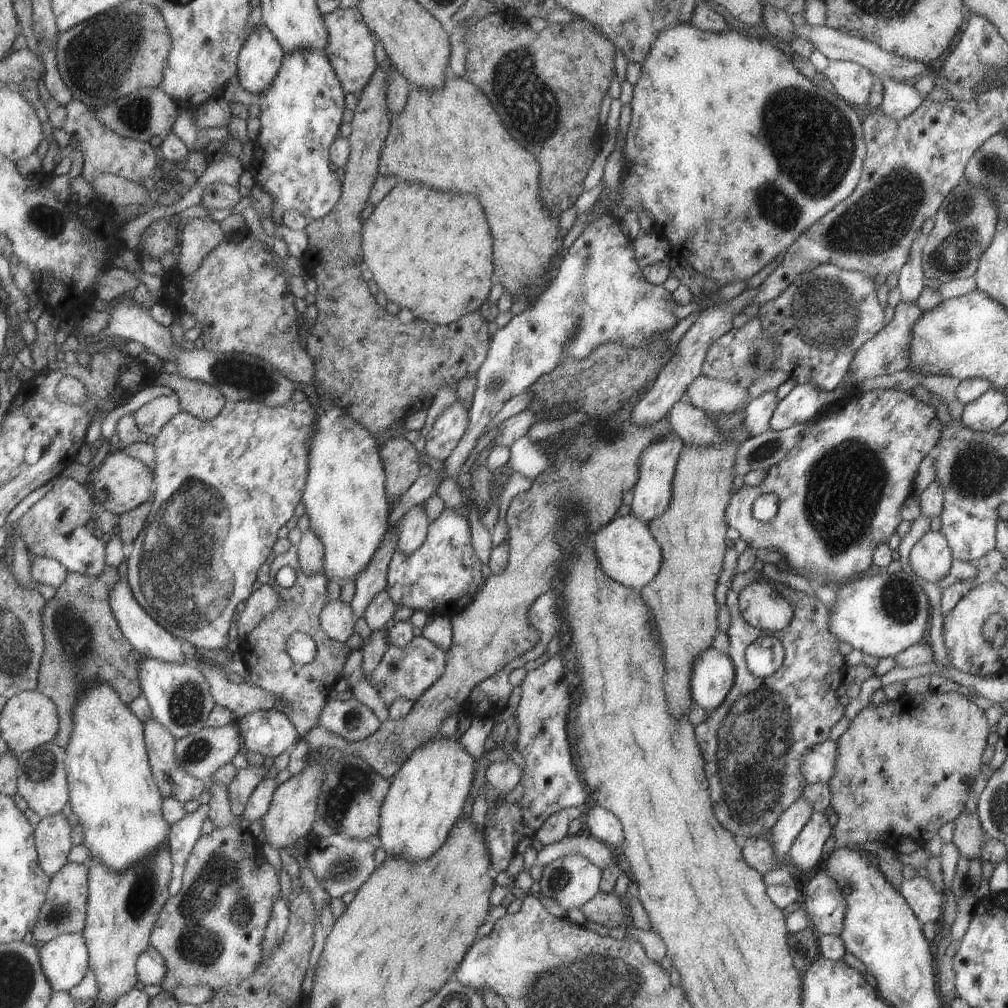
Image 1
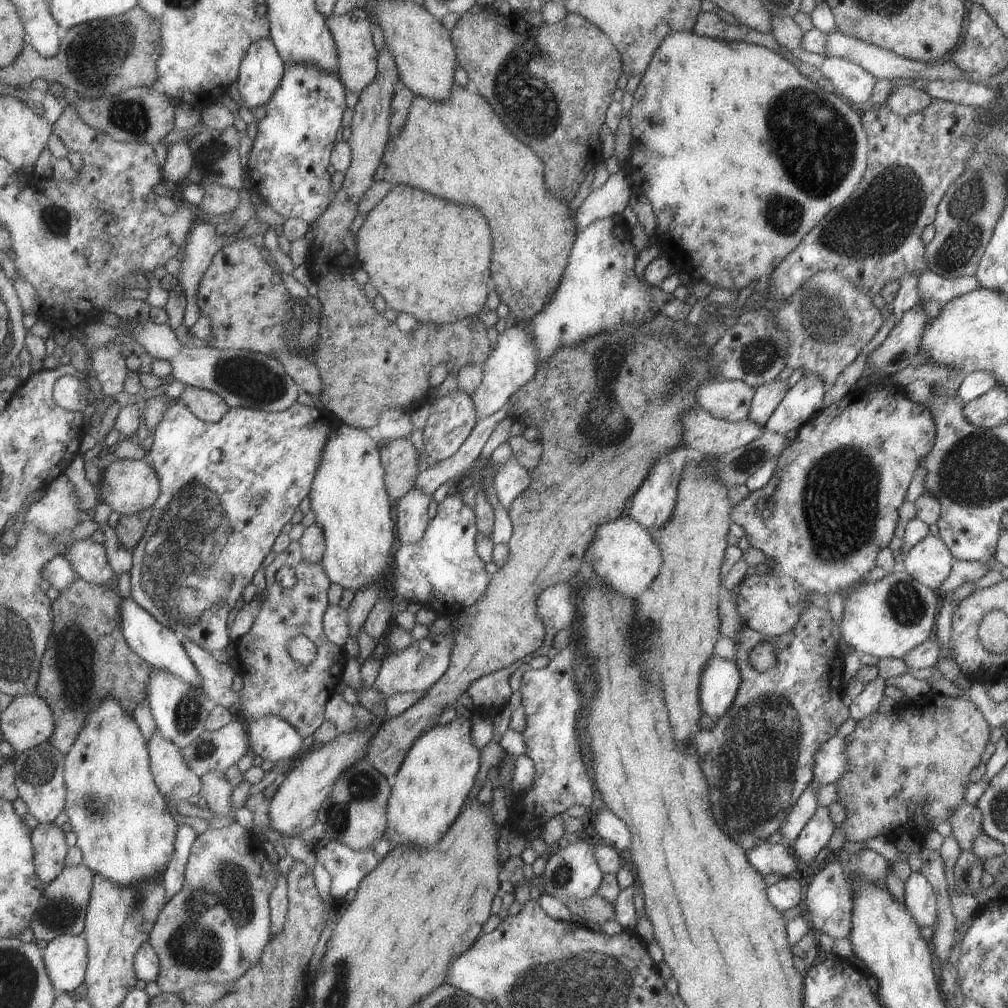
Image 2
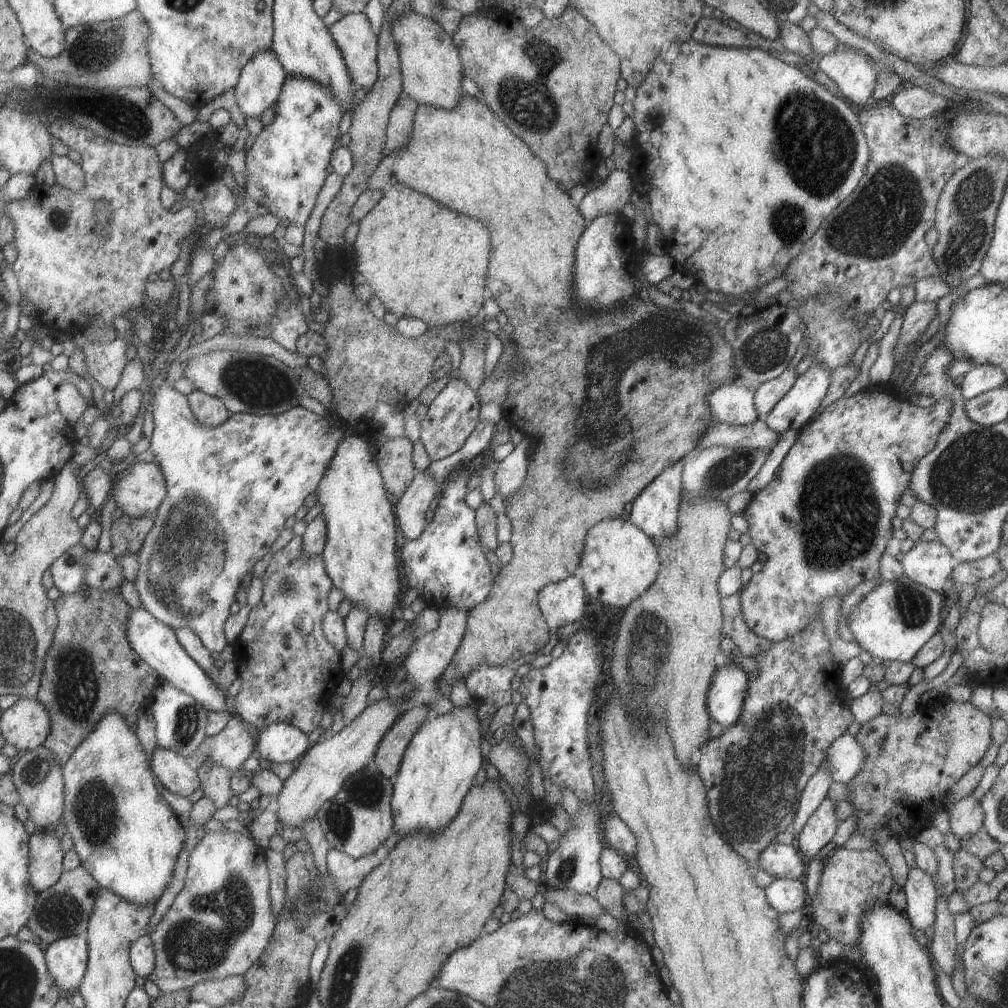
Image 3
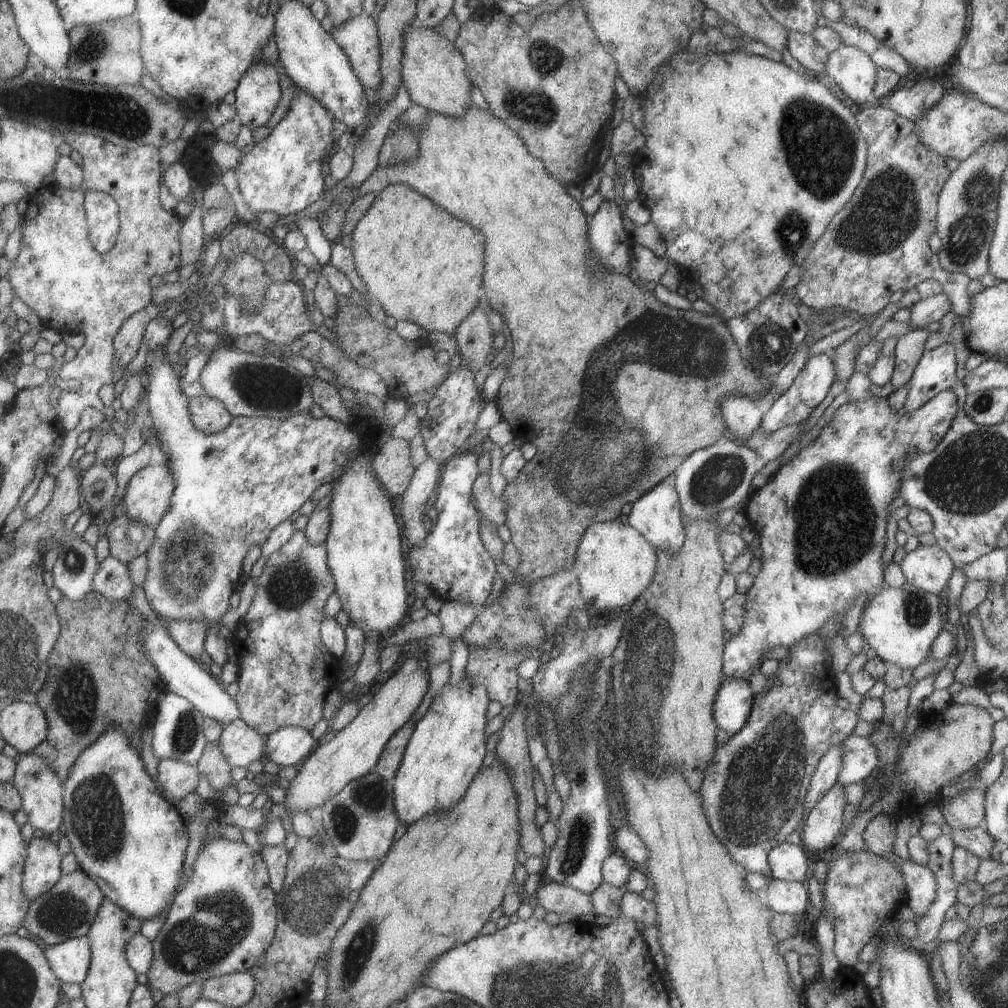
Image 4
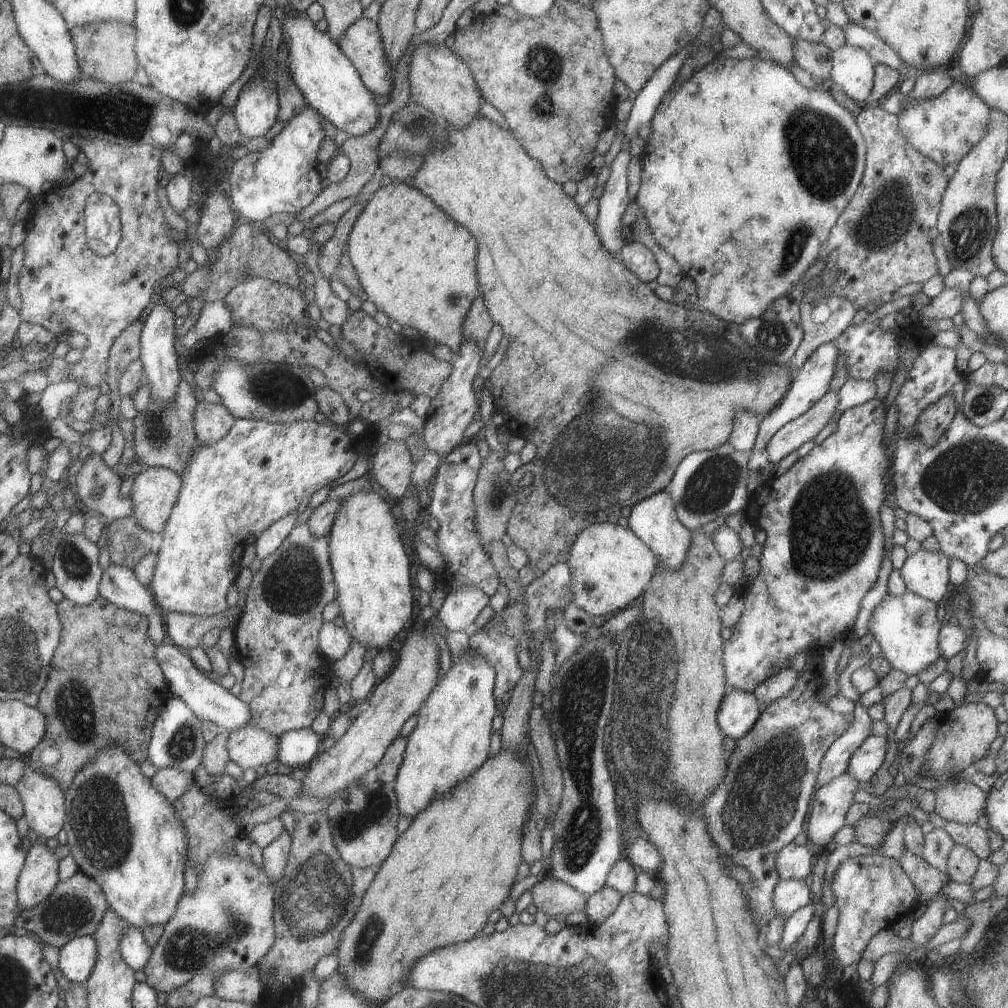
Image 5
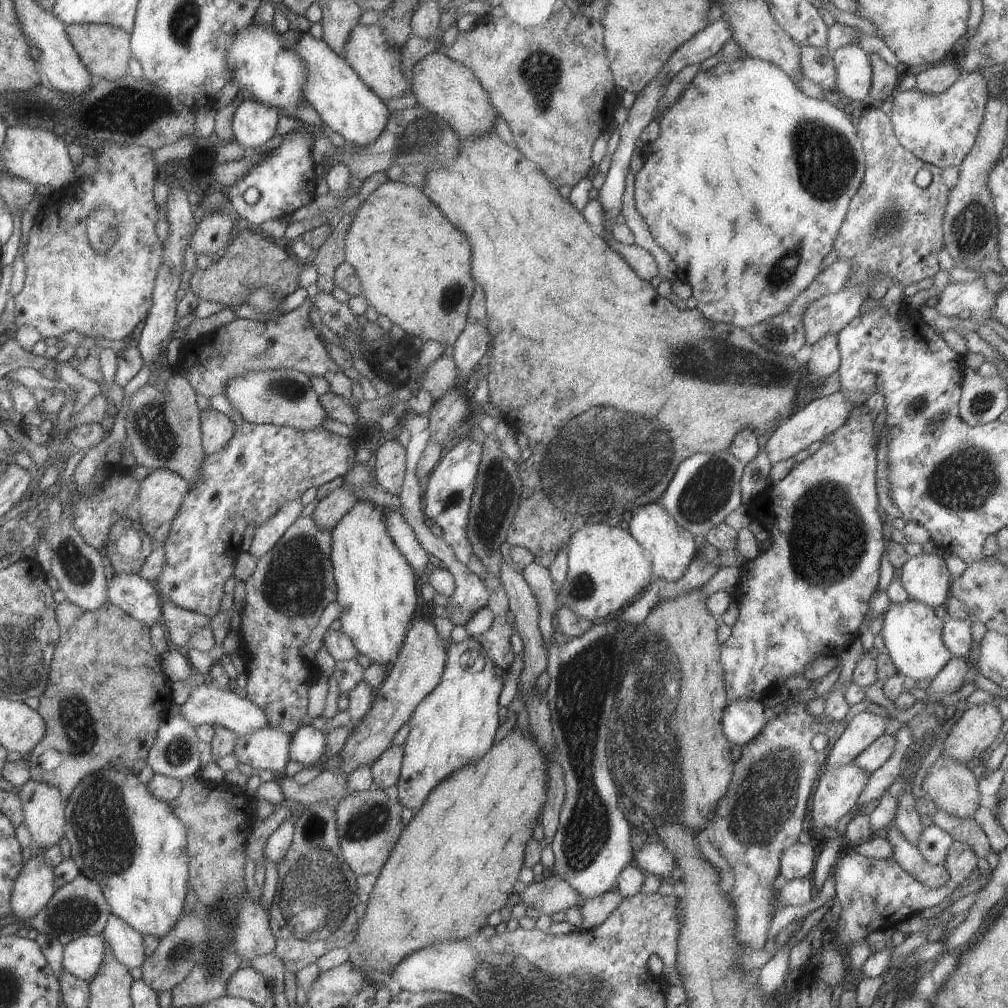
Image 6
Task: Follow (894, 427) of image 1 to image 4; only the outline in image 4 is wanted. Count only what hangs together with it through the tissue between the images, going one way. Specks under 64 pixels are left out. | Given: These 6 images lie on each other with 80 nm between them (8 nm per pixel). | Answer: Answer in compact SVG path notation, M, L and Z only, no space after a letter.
M952 390L938 392L931 400L928 400L923 406L915 410L908 411L903 407L893 409L885 397L871 397L859 399L858 401L847 401L840 405L832 414L832 419L819 432L814 440L807 445L803 445L787 463L782 464L770 478L770 480L757 490L751 491L743 506L744 516L751 521L755 528L756 536L759 537L761 548L761 568L754 577L750 588L744 592L743 624L737 634L731 636L730 640L724 644L722 652L722 671L725 677L729 679L748 680L749 674L761 665L760 654L772 646L783 646L789 648L799 639L816 633L816 630L831 615L837 615L840 618L853 598L861 592L870 592L880 590L884 584L882 577L881 552L885 546L885 525L887 522L887 506L893 498L900 492L901 477L903 474L904 462L913 455L929 452L944 437L947 430L950 429L953 417L956 413L956 396Z

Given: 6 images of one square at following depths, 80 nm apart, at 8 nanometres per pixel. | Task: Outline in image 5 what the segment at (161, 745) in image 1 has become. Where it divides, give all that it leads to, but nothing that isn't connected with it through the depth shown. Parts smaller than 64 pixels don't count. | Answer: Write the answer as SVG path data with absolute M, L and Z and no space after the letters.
M174 766L158 768L150 781L157 792L160 792L168 801L173 802L193 782L193 772L190 773Z

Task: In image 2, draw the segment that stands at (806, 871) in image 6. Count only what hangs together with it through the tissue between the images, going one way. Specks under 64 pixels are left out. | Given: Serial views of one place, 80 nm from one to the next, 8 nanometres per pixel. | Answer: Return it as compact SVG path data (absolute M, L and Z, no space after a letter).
M761 842L759 846L746 852L747 862L765 877L769 874L777 874L789 877L796 872L797 862L791 846L783 844L771 844Z

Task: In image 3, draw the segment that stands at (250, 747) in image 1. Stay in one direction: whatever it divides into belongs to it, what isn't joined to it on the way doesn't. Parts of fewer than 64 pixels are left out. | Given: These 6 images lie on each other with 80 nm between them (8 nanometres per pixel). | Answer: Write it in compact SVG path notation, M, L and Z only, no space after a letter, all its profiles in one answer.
M272 722L258 730L254 740L255 756L270 763L295 764L312 742L298 728L284 722Z

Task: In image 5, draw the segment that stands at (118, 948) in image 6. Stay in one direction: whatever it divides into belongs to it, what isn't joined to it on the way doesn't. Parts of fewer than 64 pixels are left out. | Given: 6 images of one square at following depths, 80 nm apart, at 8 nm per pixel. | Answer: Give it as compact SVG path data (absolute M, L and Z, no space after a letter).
M128 926L119 941L121 958L134 972L144 970L150 957L152 947L143 938L141 931L134 926Z

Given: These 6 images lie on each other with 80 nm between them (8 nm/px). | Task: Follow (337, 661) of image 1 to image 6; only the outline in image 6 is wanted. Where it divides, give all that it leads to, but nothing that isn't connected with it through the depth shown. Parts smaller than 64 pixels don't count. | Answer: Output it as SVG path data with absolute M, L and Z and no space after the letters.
M299 516L281 538L257 559L253 573L244 582L245 601L241 608L239 629L233 636L238 654L243 657L245 663L247 681L244 698L264 712L267 727L290 734L308 724L308 688L318 674L318 668L303 657L299 650L311 630L317 626L321 611L329 602L336 600L330 542L330 531L316 527L310 516Z

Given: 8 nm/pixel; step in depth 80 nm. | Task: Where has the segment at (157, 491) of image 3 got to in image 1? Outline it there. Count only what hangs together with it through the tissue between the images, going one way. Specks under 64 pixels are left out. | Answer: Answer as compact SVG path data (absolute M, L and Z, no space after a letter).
M118 450L113 454L109 454L109 456L105 456L101 465L90 475L88 486L93 501L101 504L105 512L118 517L133 510L133 508L137 508L139 504L152 500L149 486L153 480L154 475L149 472L143 462L129 458L125 452Z

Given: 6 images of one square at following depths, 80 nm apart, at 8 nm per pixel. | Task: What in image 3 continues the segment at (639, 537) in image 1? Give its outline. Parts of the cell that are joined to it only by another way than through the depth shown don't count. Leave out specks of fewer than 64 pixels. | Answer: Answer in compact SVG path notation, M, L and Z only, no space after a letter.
M605 518L589 528L584 536L577 576L581 579L587 600L591 598L603 606L619 609L649 588L659 567L658 552L640 528L629 520Z

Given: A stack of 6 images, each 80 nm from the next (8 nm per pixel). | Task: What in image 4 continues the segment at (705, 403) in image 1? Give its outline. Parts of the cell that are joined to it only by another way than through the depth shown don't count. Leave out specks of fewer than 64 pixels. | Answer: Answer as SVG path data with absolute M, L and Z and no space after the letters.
M725 395L718 405L726 428L732 432L731 441L742 444L759 428L763 412L751 397Z

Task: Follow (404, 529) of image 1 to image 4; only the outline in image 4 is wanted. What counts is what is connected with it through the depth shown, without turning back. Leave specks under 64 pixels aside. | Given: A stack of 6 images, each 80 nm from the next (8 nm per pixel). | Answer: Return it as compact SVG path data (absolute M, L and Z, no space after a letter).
M428 456L414 468L408 487L401 495L399 514L410 546L420 545L425 538L426 532L421 518L427 509L427 498L436 492L441 471L441 464Z

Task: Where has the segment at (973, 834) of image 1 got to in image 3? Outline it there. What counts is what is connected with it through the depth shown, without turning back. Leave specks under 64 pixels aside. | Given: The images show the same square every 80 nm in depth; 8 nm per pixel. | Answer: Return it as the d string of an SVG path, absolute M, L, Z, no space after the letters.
M971 794L963 797L945 810L948 814L950 832L958 839L966 839L983 828L984 814L978 801Z

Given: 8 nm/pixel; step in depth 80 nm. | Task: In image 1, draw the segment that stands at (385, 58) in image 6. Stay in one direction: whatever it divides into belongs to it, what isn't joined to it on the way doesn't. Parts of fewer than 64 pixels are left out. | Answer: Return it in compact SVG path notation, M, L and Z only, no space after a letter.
M337 8L329 14L323 15L325 30L327 30L327 46L325 46L325 57L337 80L341 84L343 93L353 94L361 91L371 79L377 64L374 59L374 46L376 39L371 30L363 22L363 16L357 8Z

